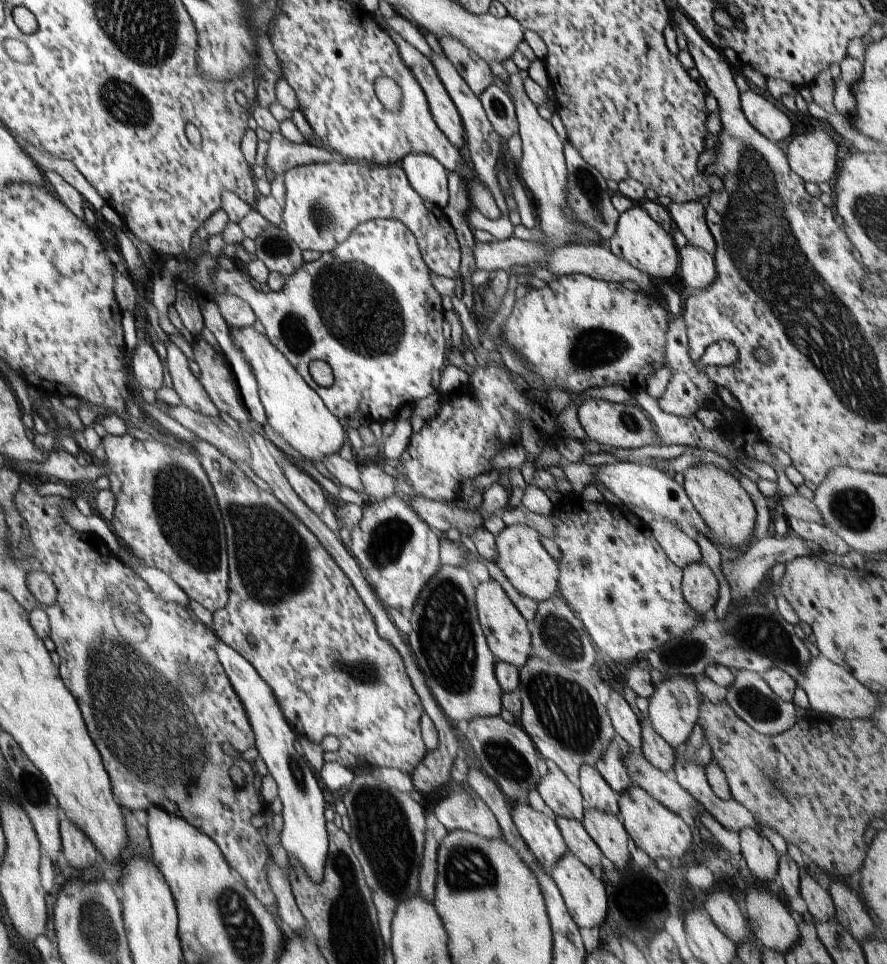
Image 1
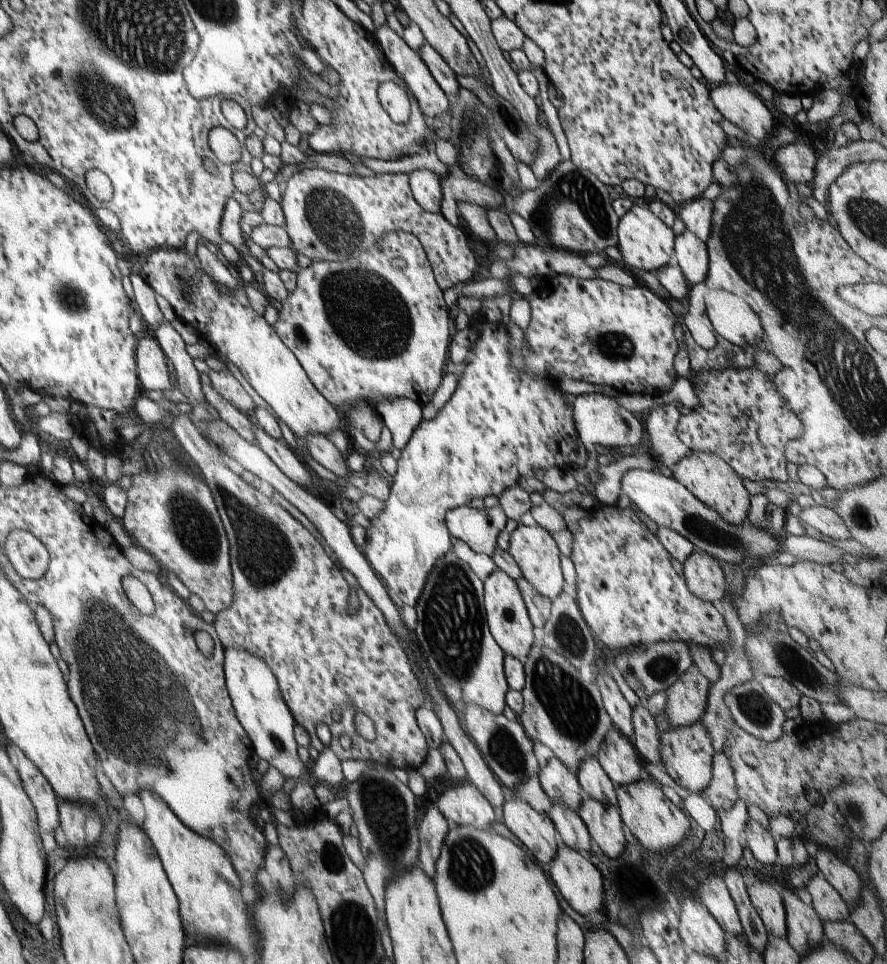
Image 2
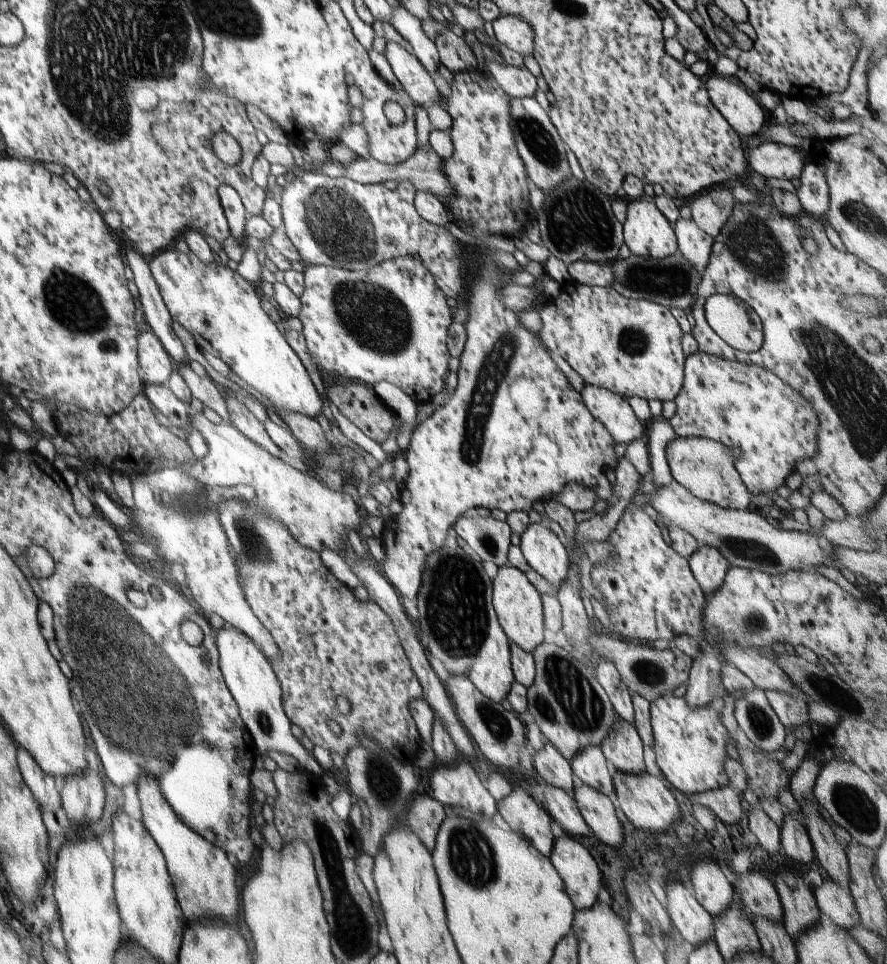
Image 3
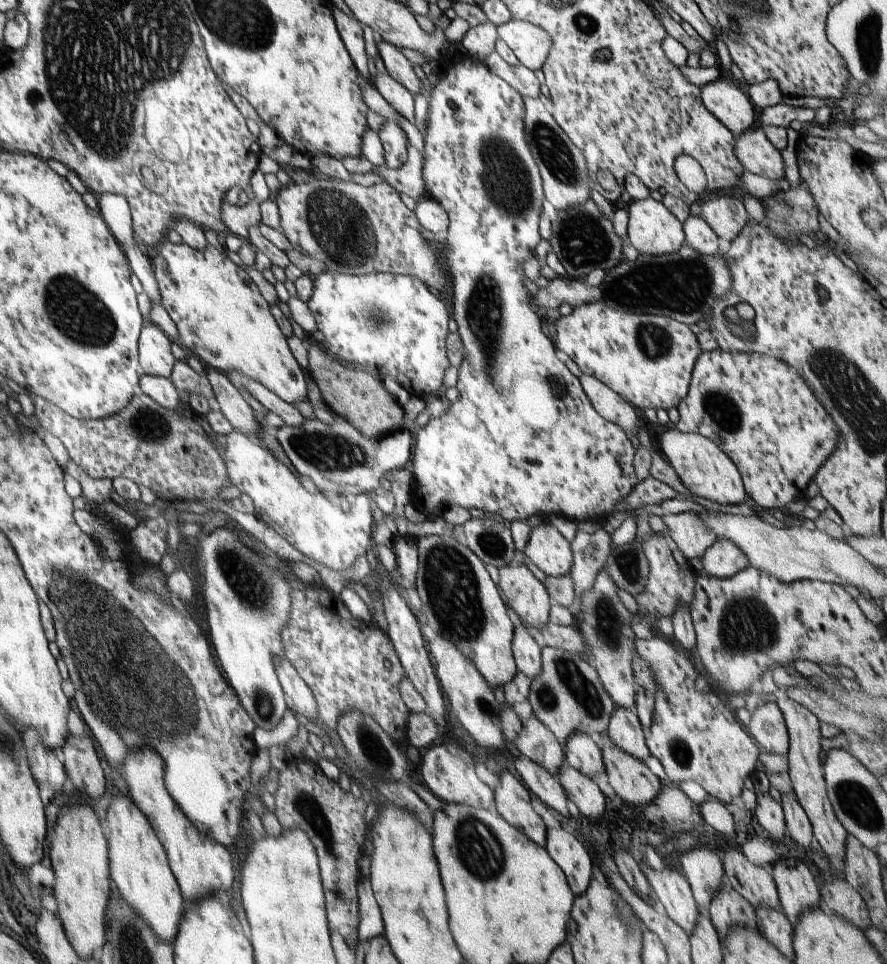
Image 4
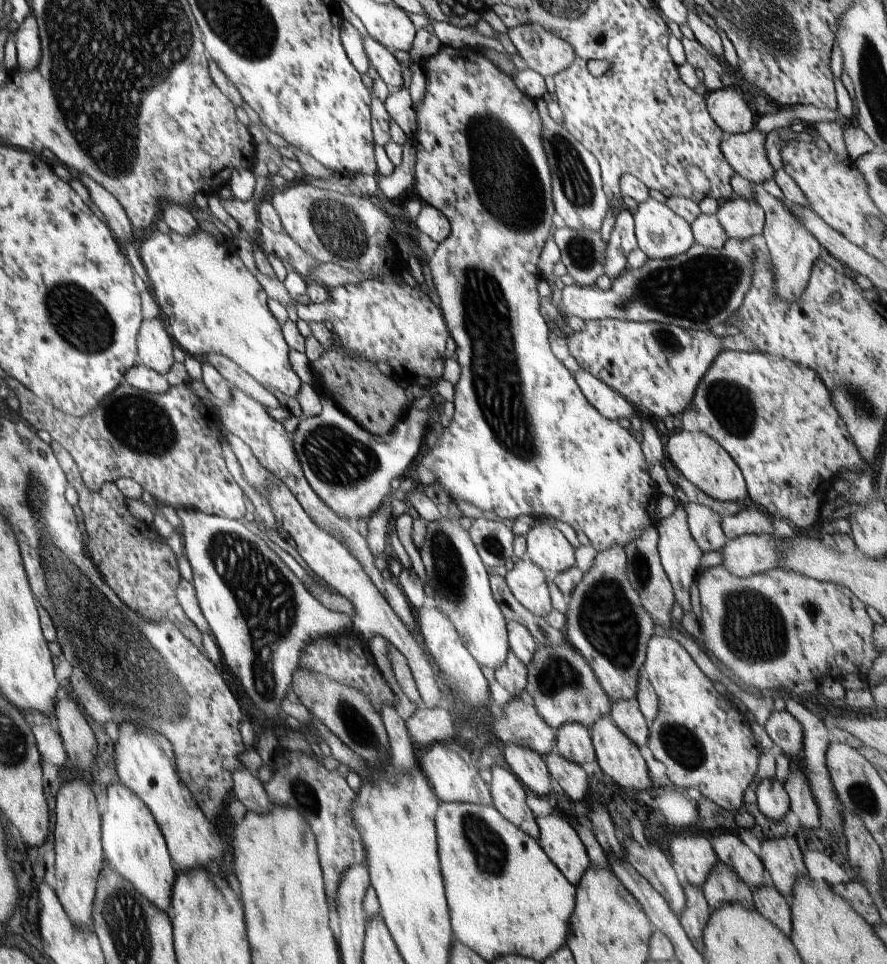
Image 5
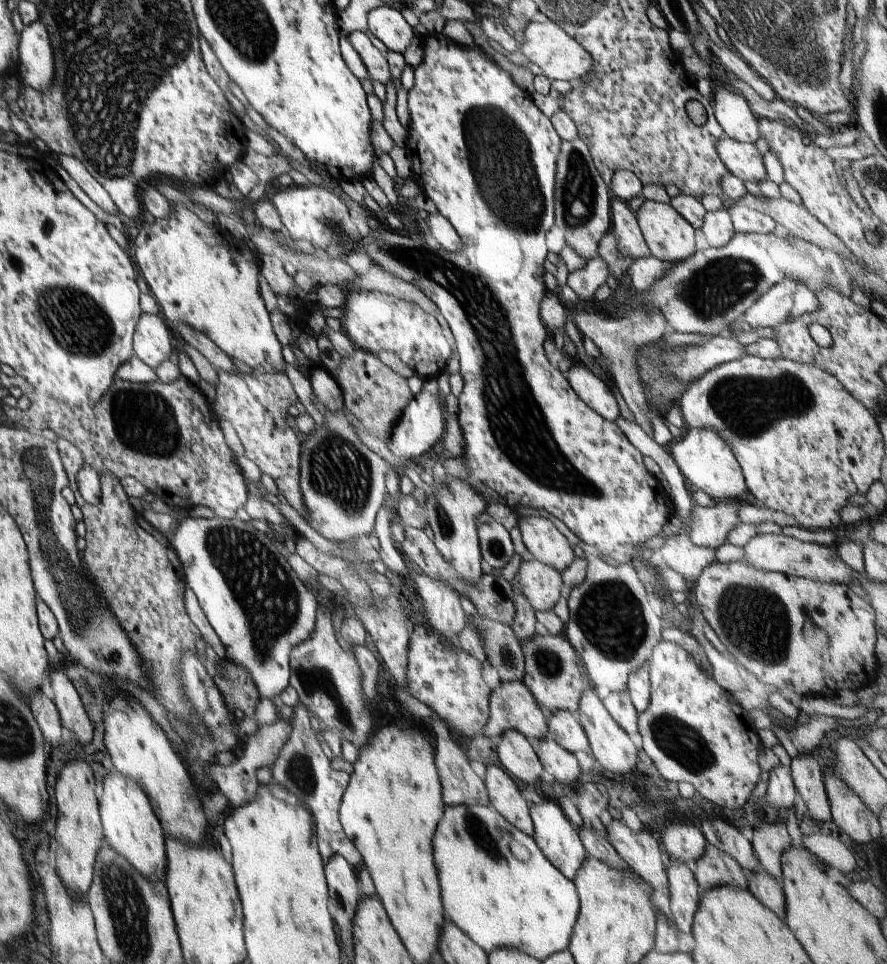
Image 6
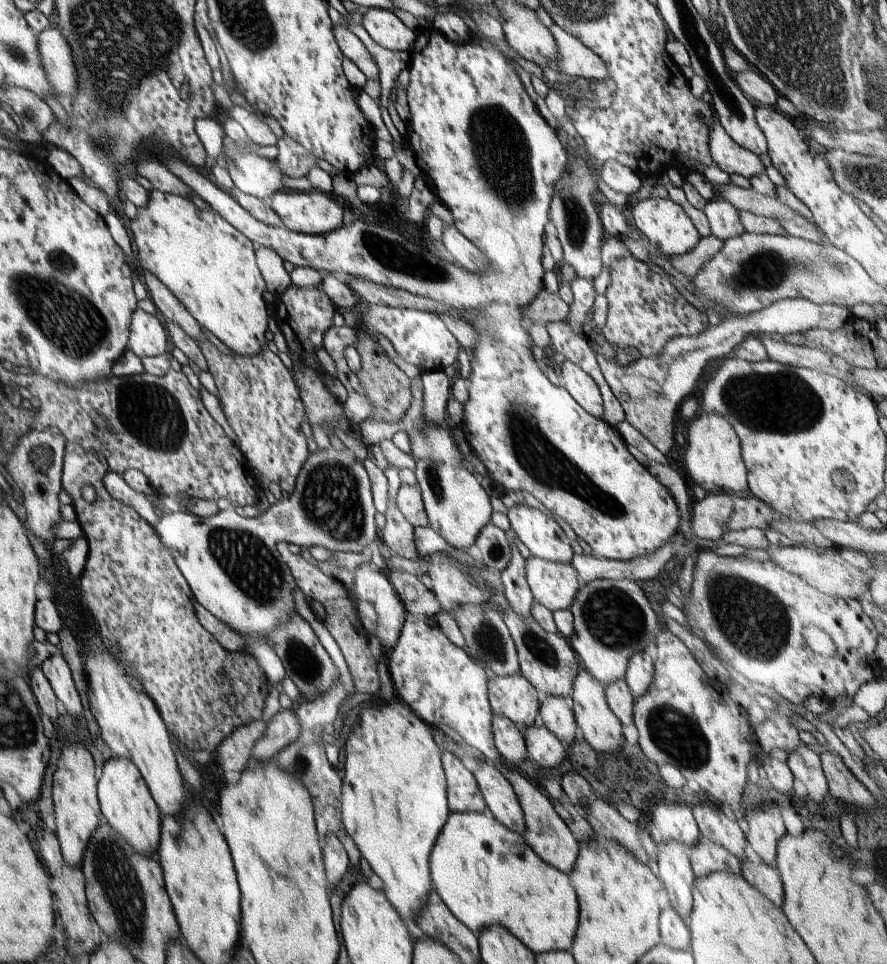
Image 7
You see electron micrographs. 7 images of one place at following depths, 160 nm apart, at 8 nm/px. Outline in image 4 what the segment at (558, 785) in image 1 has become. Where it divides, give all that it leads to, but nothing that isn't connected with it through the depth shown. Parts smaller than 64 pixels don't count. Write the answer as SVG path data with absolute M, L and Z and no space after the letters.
M534 715L530 716L530 720L521 723L522 730L518 732L512 750L546 768L552 776L558 778L558 770L565 763L564 747Z

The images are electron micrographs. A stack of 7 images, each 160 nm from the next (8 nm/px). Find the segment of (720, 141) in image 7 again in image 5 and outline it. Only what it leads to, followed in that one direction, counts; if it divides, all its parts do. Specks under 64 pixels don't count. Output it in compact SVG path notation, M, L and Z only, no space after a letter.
M755 127L742 134L726 134L720 148L736 173L752 183L762 184L776 174L766 154L766 139L766 134Z

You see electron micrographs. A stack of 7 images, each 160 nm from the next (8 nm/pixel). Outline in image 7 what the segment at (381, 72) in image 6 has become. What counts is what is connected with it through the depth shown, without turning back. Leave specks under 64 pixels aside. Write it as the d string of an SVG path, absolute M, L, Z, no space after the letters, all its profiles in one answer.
M333 24L333 35L345 58L351 60L368 79L379 80L379 70L374 57L364 43L348 27Z

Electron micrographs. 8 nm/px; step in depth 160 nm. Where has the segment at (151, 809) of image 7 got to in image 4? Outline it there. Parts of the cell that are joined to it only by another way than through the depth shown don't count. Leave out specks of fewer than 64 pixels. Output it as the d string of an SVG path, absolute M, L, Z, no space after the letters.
M114 796L106 816L110 836L108 836L108 858L110 877L120 898L124 898L142 916L146 926L154 936L173 945L184 918L186 901L171 872L166 852L158 840L146 816L129 796Z

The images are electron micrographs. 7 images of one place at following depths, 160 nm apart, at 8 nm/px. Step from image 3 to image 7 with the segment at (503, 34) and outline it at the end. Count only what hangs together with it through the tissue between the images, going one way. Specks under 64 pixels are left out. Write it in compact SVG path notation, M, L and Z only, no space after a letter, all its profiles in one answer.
M553 24L549 29L559 48L559 58L549 65L552 70L578 76L583 84L591 79L609 78L605 62L595 52L558 25Z

